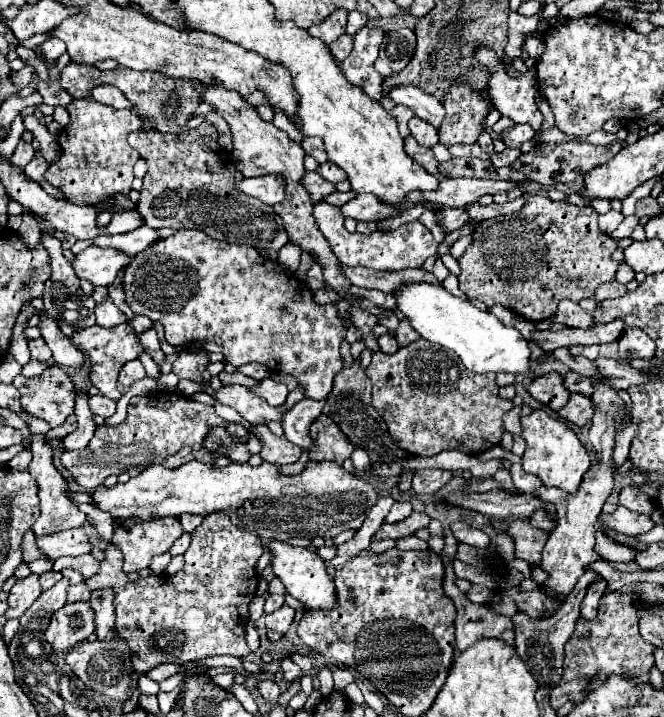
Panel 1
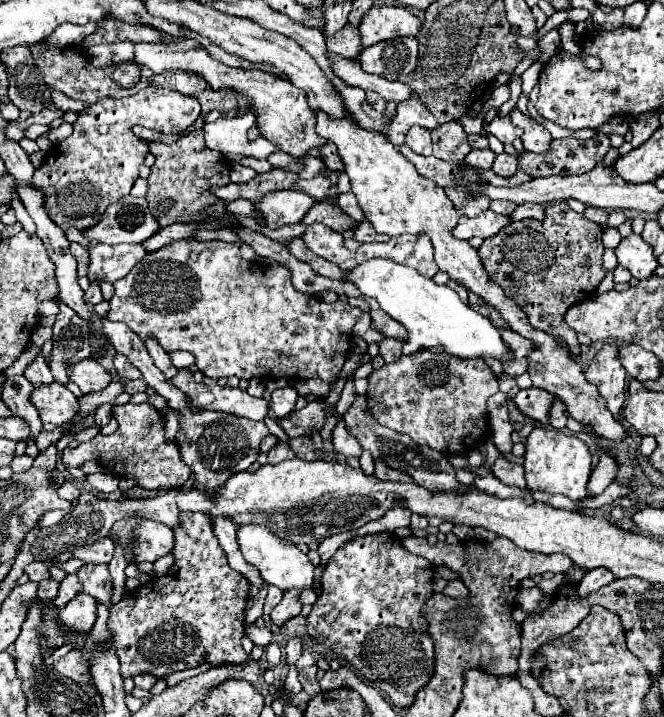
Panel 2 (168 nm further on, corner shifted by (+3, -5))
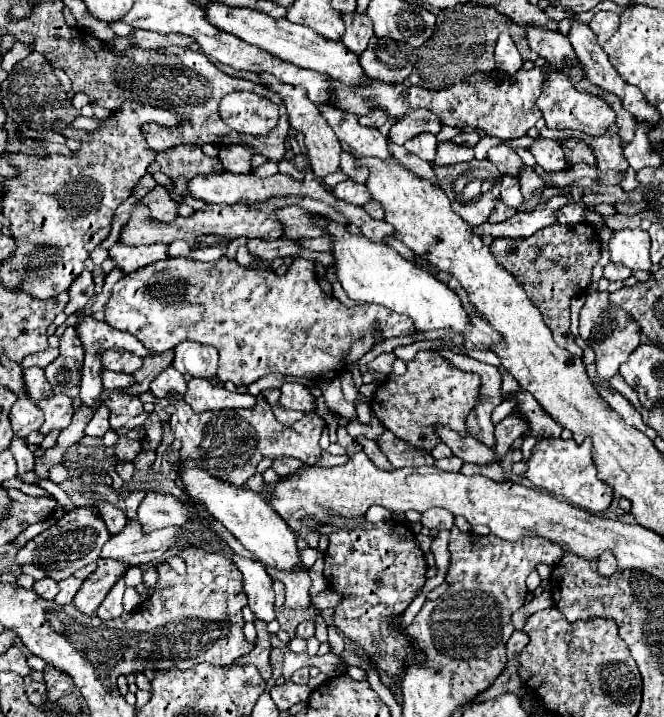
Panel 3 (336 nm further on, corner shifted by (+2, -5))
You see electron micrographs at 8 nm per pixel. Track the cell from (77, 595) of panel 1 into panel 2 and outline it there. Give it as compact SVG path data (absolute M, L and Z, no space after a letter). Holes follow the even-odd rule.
M67 575L63 581L61 581L61 585L59 585L59 595L53 599L53 605L55 607L63 607L63 605L67 605L77 593L81 593L83 591L83 587L81 587L81 583L79 583L79 579L75 577L75 575Z

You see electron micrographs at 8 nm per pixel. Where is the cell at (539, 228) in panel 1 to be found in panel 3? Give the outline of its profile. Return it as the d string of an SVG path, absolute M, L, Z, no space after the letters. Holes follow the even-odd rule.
M554 223L530 237L494 239L490 251L496 261L514 275L514 279L528 293L530 301L540 309L546 325L554 335L554 341L572 355L582 357L584 351L574 343L574 335L570 333L570 299L584 295L590 287L592 267L600 259L600 237L596 227L590 223Z

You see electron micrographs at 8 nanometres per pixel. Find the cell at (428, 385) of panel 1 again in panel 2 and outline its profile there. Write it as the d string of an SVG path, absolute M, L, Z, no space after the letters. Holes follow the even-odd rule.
M417 351L413 355L401 357L391 365L383 365L381 369L373 371L369 377L367 389L367 405L373 417L389 429L409 435L419 445L429 445L431 449L449 455L455 453L471 453L479 449L479 445L489 439L489 423L487 423L487 399L499 391L497 377L483 361L461 361L449 357L445 353L433 351Z

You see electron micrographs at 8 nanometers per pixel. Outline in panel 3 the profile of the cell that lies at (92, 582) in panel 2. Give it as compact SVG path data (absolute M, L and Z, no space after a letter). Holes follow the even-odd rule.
M120 577L120 581L114 583L114 589L110 589L110 593L104 597L102 605L100 605L98 611L96 611L96 615L98 615L100 619L104 619L104 621L106 621L106 619L116 619L116 617L120 617L120 615L124 613L124 607L122 607L124 589L126 589L124 577Z

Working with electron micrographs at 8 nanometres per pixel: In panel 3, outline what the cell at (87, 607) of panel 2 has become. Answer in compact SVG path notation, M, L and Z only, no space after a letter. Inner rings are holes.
M98 559L98 569L82 583L74 597L74 607L86 615L94 615L100 603L104 601L108 589L118 581L120 575L128 569L126 563L110 561L110 559Z

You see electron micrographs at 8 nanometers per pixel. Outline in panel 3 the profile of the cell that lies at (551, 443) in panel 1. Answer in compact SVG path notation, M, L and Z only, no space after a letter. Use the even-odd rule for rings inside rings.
M540 439L534 449L532 449L532 455L530 459L526 461L528 465L528 471L526 471L526 479L548 491L548 493L554 493L554 495L562 495L568 503L576 505L576 507L582 507L586 511L592 511L592 513L600 513L604 509L608 509L608 505L612 503L612 493L610 487L598 479L598 473L596 473L596 465L594 465L594 459L592 459L592 449L590 445L584 443L576 443L574 439Z

